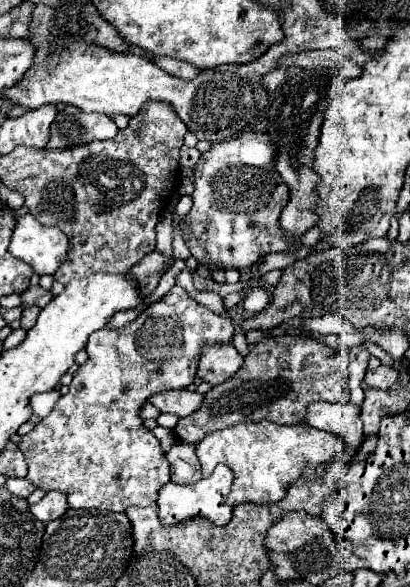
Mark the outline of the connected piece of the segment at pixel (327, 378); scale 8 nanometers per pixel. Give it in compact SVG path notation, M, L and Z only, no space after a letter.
M300 336L264 338L250 348L242 368L224 384L204 394L202 406L178 420L174 432L182 444L198 444L206 434L240 422L270 420L276 424L302 424L310 402L348 402L348 368L336 366L334 350L322 342Z

